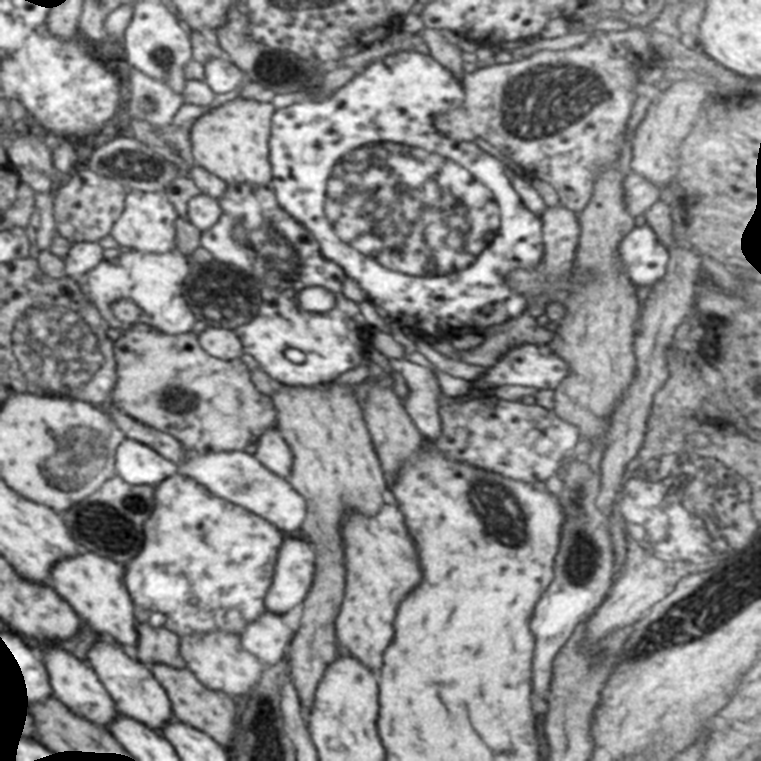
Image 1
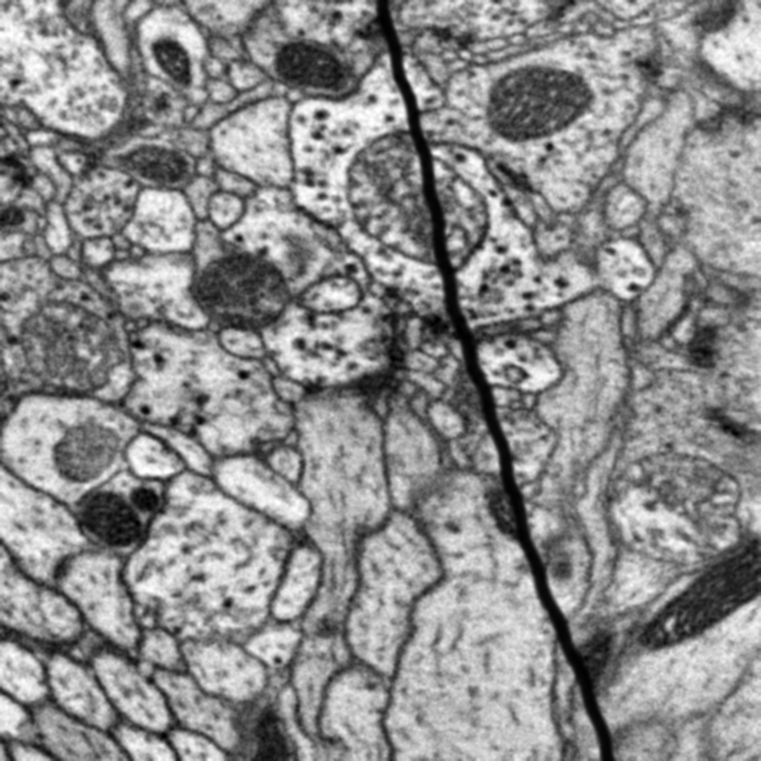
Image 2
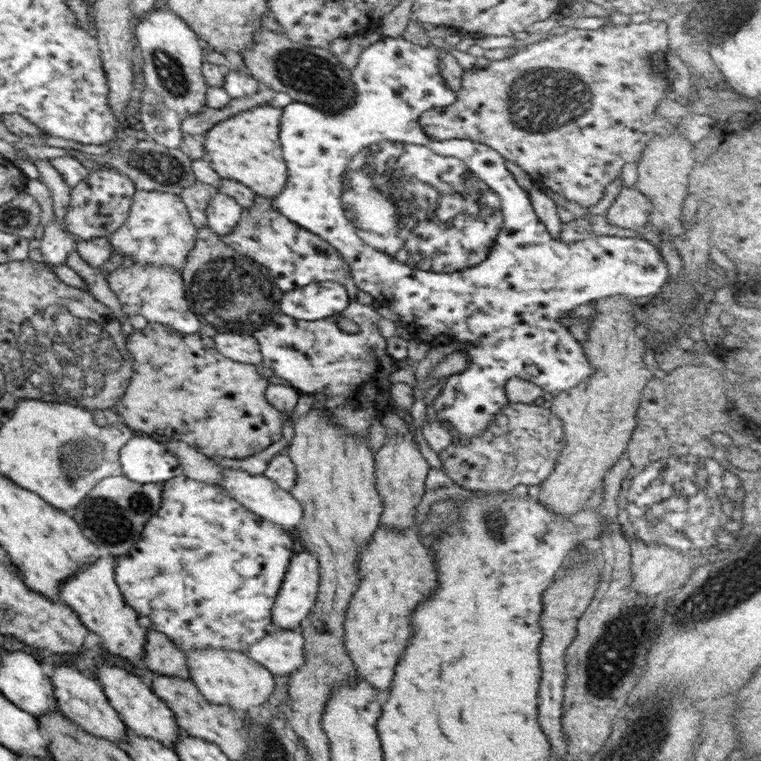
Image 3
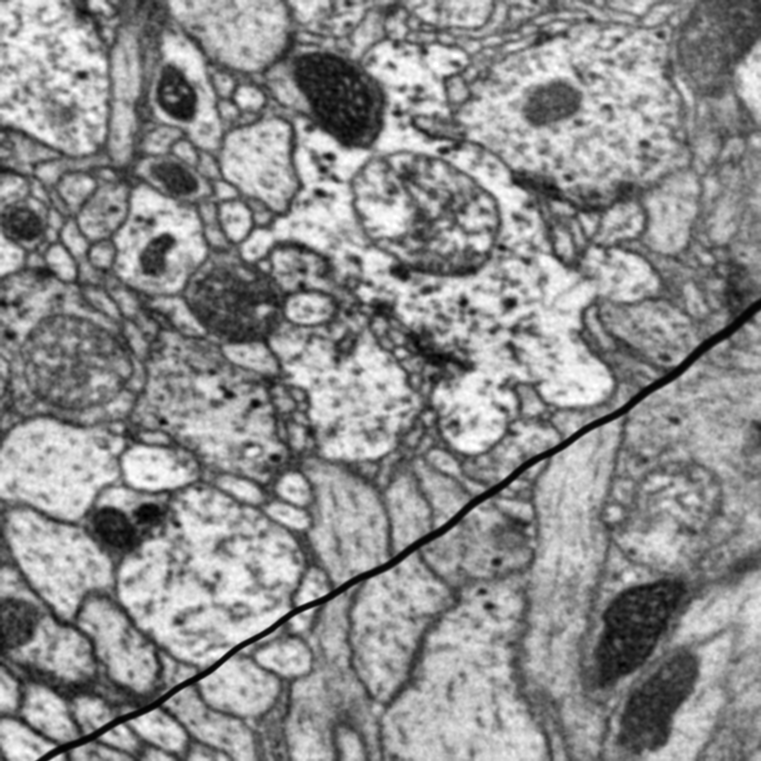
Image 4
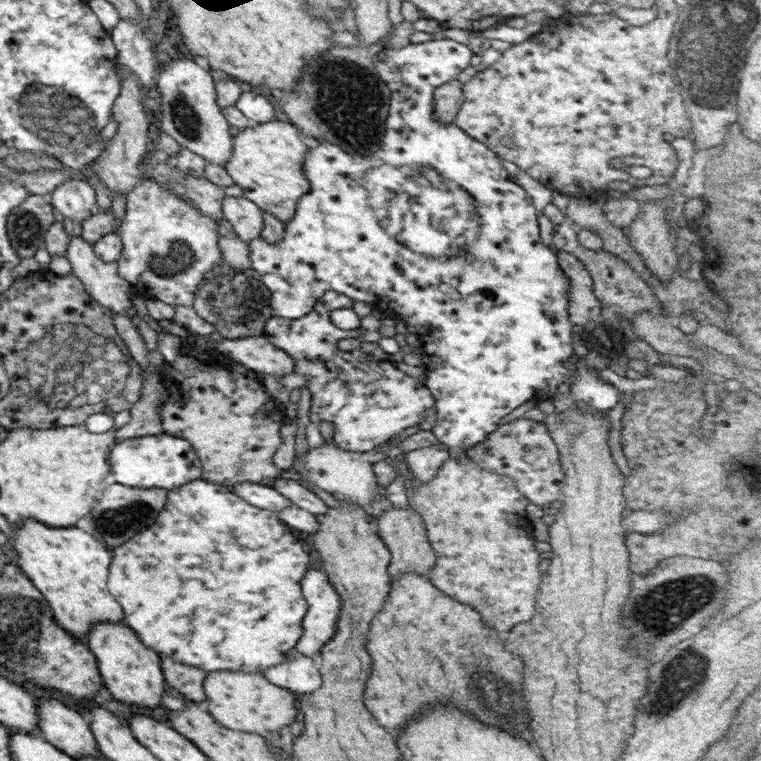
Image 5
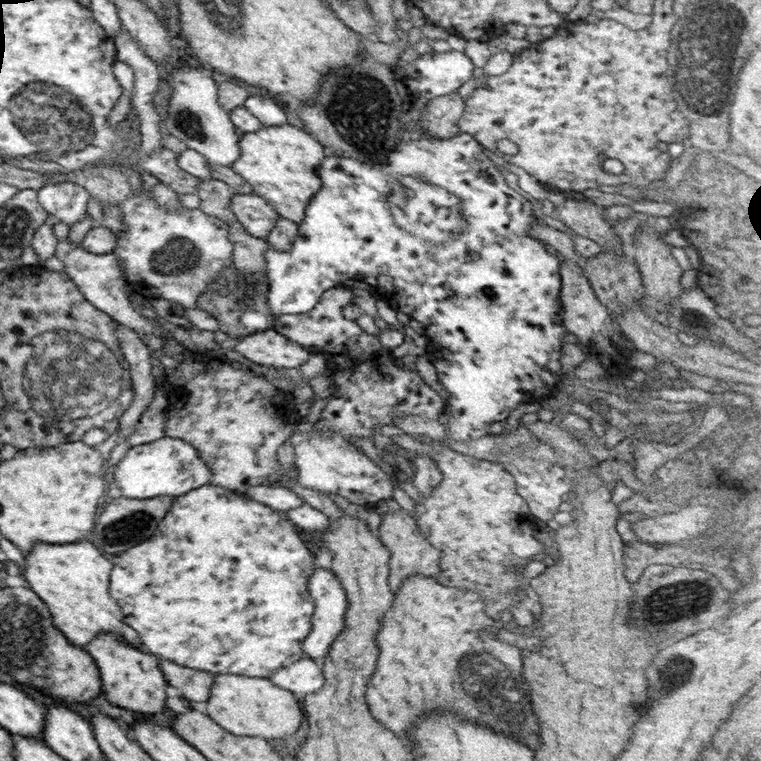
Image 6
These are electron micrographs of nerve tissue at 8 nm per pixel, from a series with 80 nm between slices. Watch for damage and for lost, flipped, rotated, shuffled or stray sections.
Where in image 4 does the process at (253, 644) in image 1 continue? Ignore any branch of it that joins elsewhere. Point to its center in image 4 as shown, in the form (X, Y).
(290, 658)

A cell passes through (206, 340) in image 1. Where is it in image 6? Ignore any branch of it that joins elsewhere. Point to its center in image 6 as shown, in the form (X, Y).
(269, 347)

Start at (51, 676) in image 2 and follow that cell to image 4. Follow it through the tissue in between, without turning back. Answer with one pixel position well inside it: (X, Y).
(97, 718)

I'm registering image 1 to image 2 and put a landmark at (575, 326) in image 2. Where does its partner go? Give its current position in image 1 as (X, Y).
(588, 324)

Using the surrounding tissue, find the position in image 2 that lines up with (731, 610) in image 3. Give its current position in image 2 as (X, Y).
(721, 613)

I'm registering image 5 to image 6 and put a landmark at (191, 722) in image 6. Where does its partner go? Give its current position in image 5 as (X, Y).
(193, 723)

